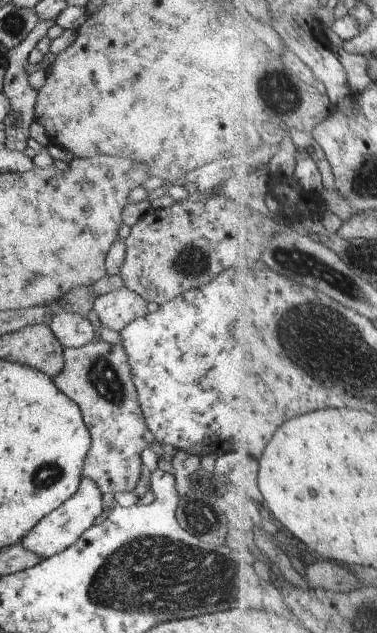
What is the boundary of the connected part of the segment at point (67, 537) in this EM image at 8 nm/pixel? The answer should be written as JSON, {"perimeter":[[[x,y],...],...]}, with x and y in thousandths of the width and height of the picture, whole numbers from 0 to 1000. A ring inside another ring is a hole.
{"perimeter":[[[215,755],[199,779],[159,799],[135,806],[130,812],[119,812],[77,840],[66,840],[48,855],[48,861],[88,872],[88,875],[98,875],[98,878],[109,878],[109,885],[156,875],[204,856],[210,847],[247,829],[257,815],[268,814],[268,785],[271,780],[247,765],[247,758]]]}

